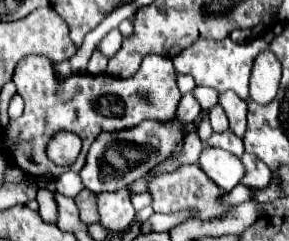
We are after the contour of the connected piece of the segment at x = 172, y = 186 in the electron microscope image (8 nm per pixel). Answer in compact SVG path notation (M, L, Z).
M183 165L173 173L155 177L149 183L149 193L153 197L151 207L155 213L175 213L181 209L199 209L199 213L197 213L199 219L211 219L211 217L221 217L227 211L227 205L219 203L219 197L225 191L215 187L215 183L211 183L211 179L207 179L207 175L203 175L199 165Z

